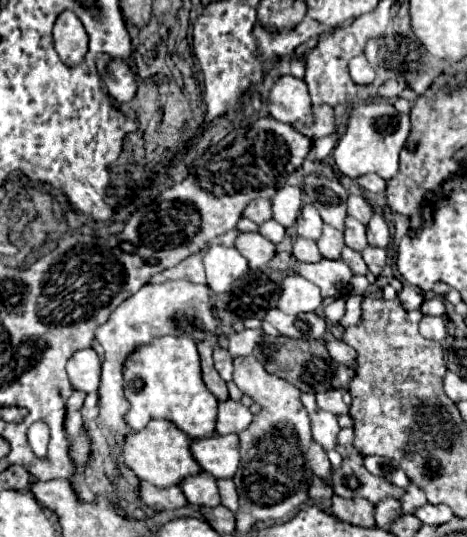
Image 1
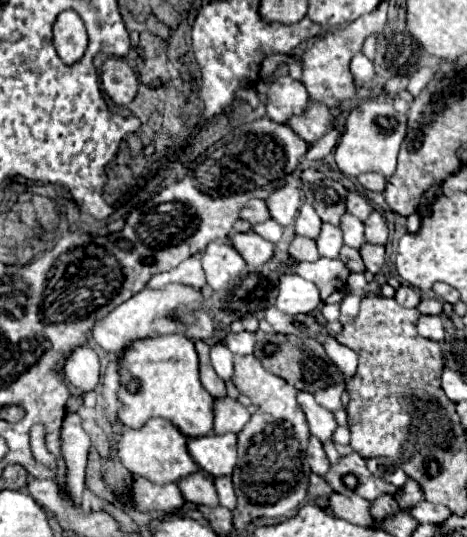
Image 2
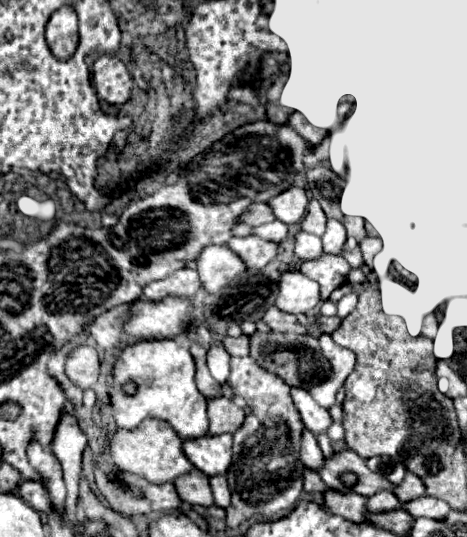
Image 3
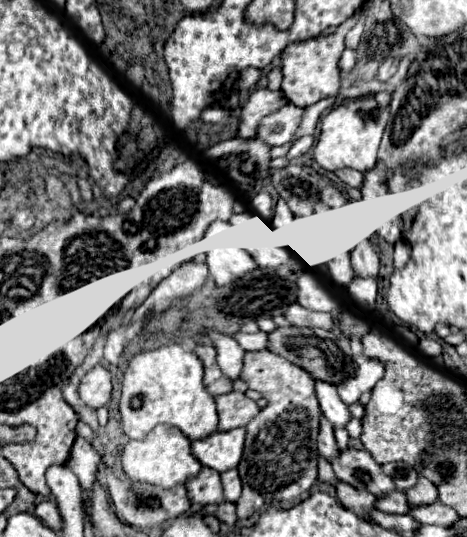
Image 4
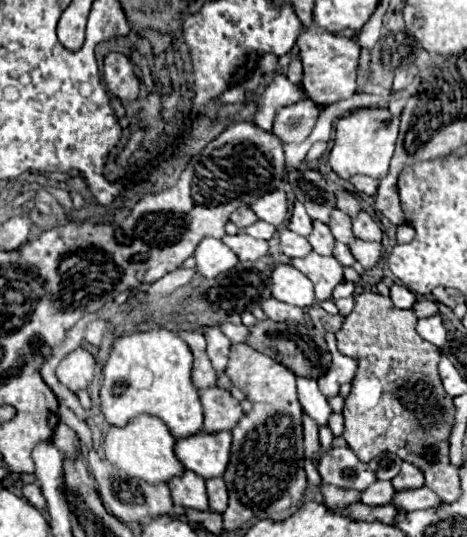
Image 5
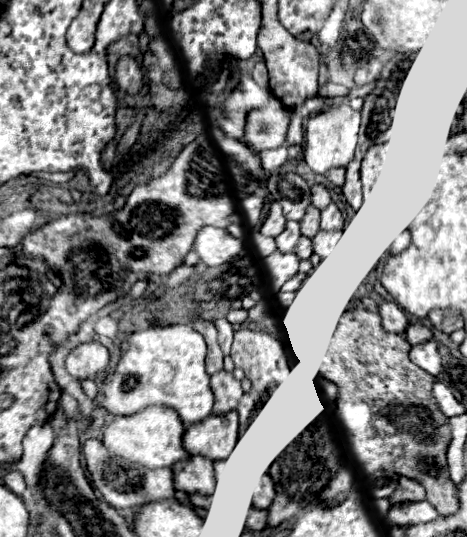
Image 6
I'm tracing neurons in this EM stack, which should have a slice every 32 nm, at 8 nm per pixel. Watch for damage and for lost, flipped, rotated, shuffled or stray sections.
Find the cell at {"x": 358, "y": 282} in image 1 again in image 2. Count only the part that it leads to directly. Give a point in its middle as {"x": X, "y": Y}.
{"x": 357, "y": 282}

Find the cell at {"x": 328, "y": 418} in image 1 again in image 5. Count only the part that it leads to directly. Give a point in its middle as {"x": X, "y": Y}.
{"x": 312, "y": 401}

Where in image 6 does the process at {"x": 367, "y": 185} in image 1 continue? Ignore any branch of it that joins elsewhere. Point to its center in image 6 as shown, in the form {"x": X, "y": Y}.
{"x": 338, "y": 176}

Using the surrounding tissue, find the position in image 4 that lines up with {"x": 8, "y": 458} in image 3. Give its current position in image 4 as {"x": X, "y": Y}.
{"x": 27, "y": 479}

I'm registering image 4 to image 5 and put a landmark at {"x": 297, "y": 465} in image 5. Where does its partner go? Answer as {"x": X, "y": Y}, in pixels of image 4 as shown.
{"x": 308, "y": 454}

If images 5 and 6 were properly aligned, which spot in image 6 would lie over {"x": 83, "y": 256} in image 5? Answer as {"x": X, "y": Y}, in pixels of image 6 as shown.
{"x": 89, "y": 250}

